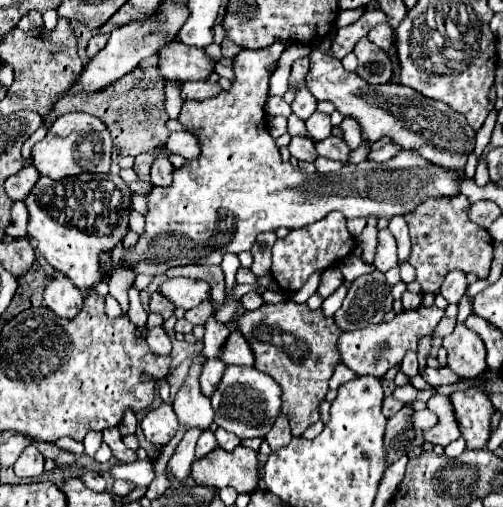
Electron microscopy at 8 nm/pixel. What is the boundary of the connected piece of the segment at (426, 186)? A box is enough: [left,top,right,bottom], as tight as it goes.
[100,46,458,280]

